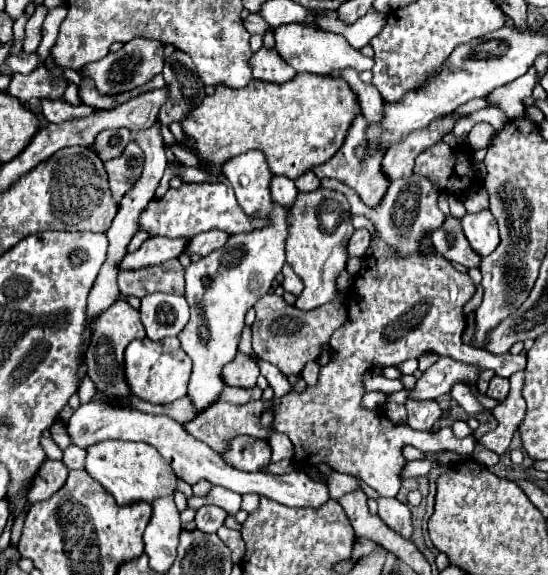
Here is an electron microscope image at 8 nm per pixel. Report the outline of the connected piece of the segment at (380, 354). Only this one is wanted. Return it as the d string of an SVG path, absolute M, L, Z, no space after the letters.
M370 230L370 236L370 248L360 258L360 270L352 280L350 298L356 298L356 302L346 304L348 320L330 336L328 344L334 350L334 356L326 366L320 366L316 386L306 386L302 392L292 390L282 398L254 400L242 406L216 402L208 412L184 424L194 438L206 442L216 454L224 454L230 440L236 436L268 440L270 434L268 428L260 424L260 414L272 410L272 430L286 434L296 447L292 460L296 470L305 472L310 464L328 464L332 470L362 478L381 497L388 498L396 497L402 484L402 468L406 466L406 458L402 456L404 446L410 444L422 452L454 450L466 456L472 454L476 442L474 436L456 438L452 428L416 432L410 426L390 422L380 410L364 408L362 396L366 394L366 388L362 376L366 370L398 366L404 360L418 358L430 350L460 362L476 364L482 370L494 370L502 378L510 378L514 372L524 370L526 356L492 356L460 340L460 332L466 326L462 308L474 296L476 288L468 274L458 272L448 260L436 256L432 248L426 248L432 246L430 240L424 240L424 252L400 258L394 248L382 244L376 230Z

